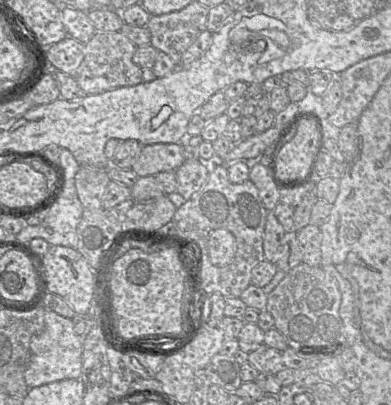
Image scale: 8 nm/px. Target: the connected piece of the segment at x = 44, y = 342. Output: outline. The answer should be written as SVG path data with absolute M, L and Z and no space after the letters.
M45 309L44 328L30 342L30 360L24 373L26 384L34 388L64 379L79 379L82 353L82 338L75 333L72 320Z

